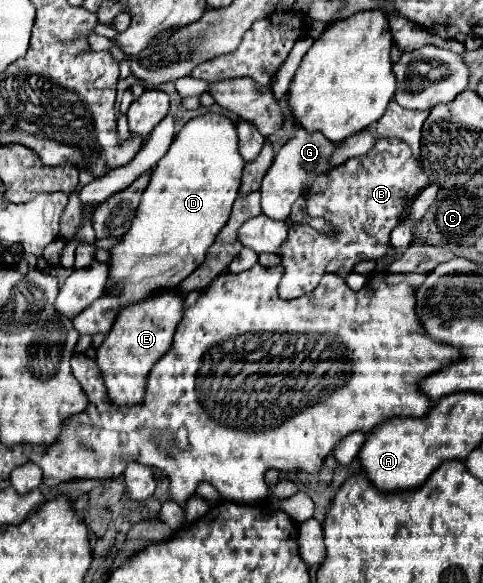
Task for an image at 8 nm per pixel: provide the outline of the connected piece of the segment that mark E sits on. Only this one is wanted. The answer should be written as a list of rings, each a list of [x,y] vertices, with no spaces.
[[[178,289],[158,291],[144,301],[136,301],[120,309],[110,333],[96,351],[96,363],[108,387],[112,403],[140,403],[144,397],[146,377],[152,365],[170,349],[174,331],[184,313],[184,295]]]

